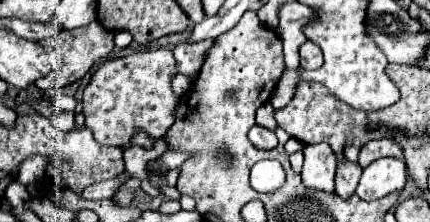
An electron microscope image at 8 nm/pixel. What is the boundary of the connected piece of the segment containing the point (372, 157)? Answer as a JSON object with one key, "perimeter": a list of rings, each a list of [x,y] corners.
{"perimeter":[[[370,139],[360,149],[358,163],[360,163],[360,167],[368,167],[372,161],[376,161],[380,157],[398,157],[398,159],[402,159],[404,153],[402,153],[400,145],[390,141],[390,139]]]}

